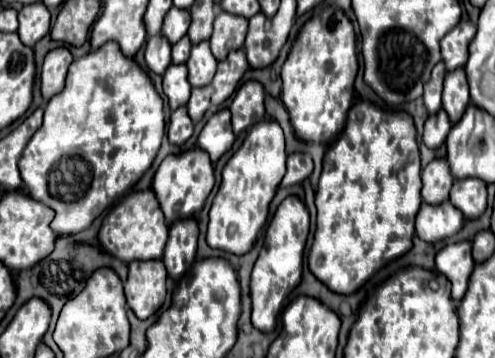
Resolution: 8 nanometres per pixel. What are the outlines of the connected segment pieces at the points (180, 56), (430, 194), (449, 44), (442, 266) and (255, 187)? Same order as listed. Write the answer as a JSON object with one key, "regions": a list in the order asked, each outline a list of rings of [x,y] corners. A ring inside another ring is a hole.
{"regions":[[[[189,37],[179,39],[179,41],[173,45],[173,63],[185,63],[185,61],[189,59],[189,51],[191,51],[191,41],[189,41]]],[[[433,159],[421,171],[421,177],[423,177],[421,195],[423,195],[425,203],[439,205],[449,199],[449,189],[453,185],[453,177],[451,177],[447,159]]],[[[461,21],[457,27],[453,27],[443,39],[441,39],[441,55],[447,71],[465,67],[467,63],[467,45],[475,37],[477,27],[471,21]]],[[[459,241],[459,243],[449,243],[445,245],[437,257],[435,257],[435,265],[437,271],[443,273],[453,289],[451,289],[451,297],[455,303],[459,303],[467,291],[467,283],[469,283],[469,275],[475,267],[473,257],[471,257],[471,243],[469,241]]],[[[265,119],[253,125],[243,145],[233,153],[223,169],[223,181],[209,211],[209,247],[235,255],[245,255],[247,251],[251,251],[259,231],[267,223],[269,203],[275,197],[277,187],[285,175],[285,159],[285,139],[279,123]]]]}

